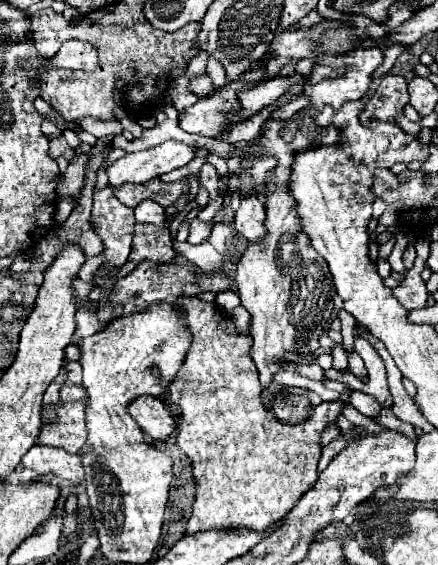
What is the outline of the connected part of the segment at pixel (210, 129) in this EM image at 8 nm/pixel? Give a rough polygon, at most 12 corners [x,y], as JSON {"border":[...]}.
{"border":[[264,67],[244,73],[214,95],[180,111],[180,129],[216,137],[238,105],[242,89],[256,87]]}

